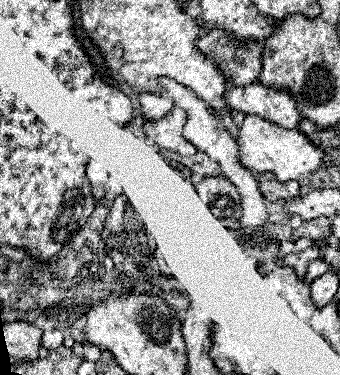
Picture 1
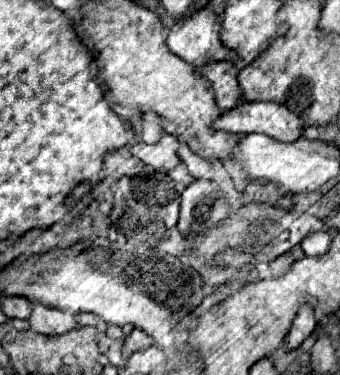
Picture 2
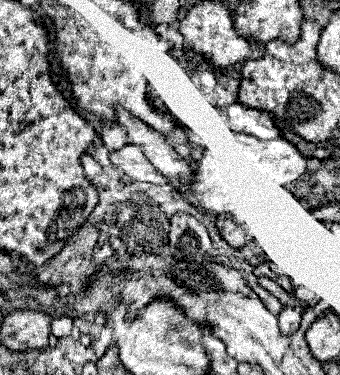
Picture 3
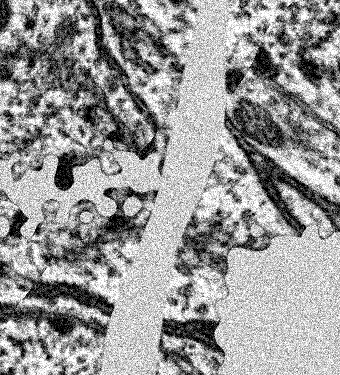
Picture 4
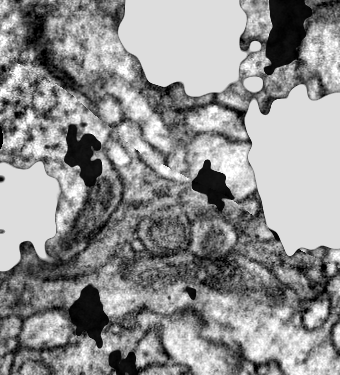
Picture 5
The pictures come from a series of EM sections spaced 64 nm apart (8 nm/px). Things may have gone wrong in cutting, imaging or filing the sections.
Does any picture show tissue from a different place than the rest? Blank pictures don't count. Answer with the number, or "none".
4

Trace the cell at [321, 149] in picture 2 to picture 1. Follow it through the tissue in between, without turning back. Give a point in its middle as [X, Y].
[286, 155]

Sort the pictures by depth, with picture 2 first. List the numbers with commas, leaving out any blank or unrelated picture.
2, 1, 3, 5

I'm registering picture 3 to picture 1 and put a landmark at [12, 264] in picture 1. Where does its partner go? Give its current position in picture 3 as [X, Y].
[14, 261]

